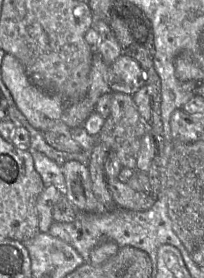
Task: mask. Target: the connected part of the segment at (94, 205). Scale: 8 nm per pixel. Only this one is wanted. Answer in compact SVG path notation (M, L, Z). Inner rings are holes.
M67 161L61 165L61 170L65 177L64 195L79 210L89 212L109 212L114 208L105 208L95 197L92 190L92 182L88 165L83 165L79 161Z

